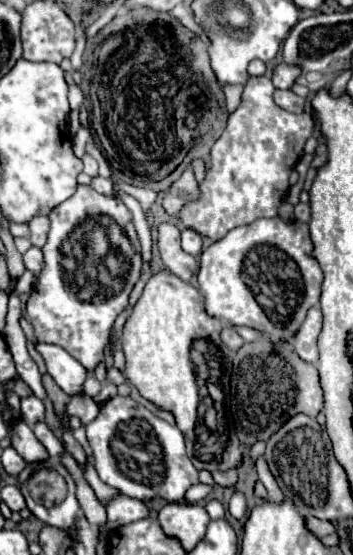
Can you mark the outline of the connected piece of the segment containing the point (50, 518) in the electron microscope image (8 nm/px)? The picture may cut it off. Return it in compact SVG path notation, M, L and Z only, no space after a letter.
M63 474L63 476L65 476L67 486L69 486L67 498L65 498L61 504L53 506L53 508L45 508L45 506L37 504L37 502L29 496L29 492L23 492L23 494L25 494L27 508L33 512L33 516L37 516L43 524L49 524L49 526L55 526L55 528L59 528L59 530L69 532L69 530L75 526L75 520L77 520L81 508L79 508L77 496L75 496L75 482L73 482L73 478L71 478L69 474Z

